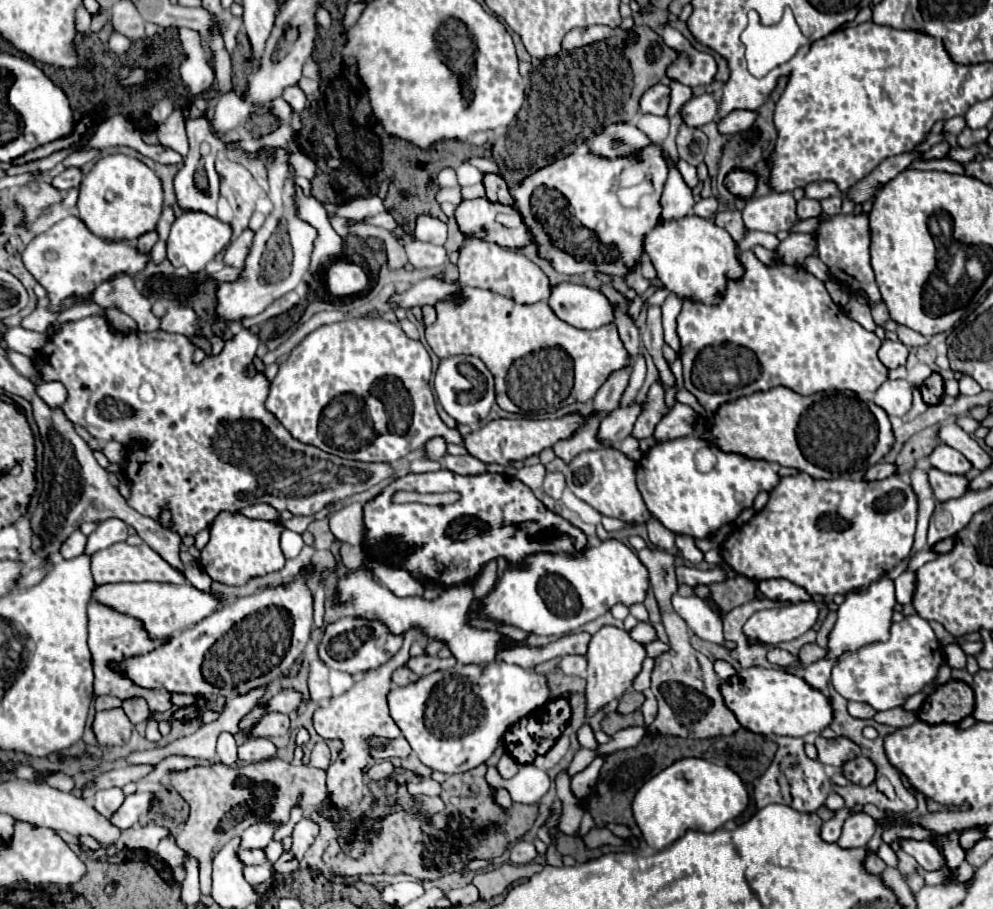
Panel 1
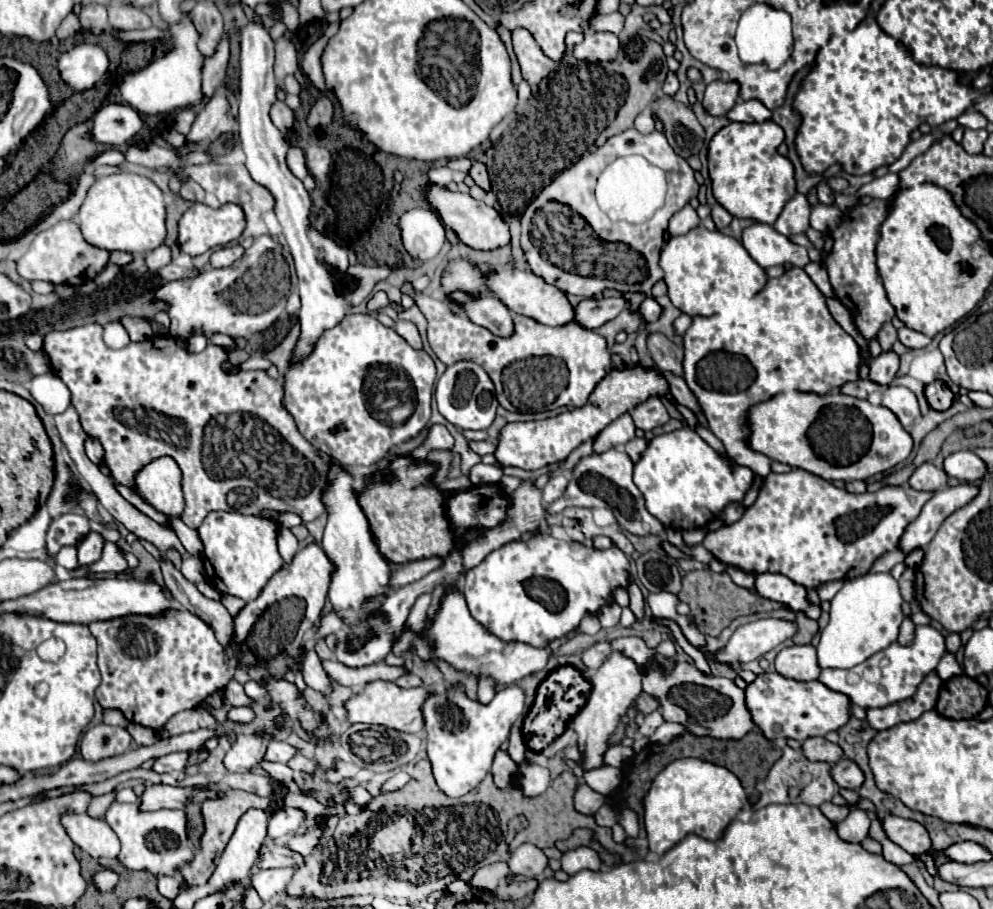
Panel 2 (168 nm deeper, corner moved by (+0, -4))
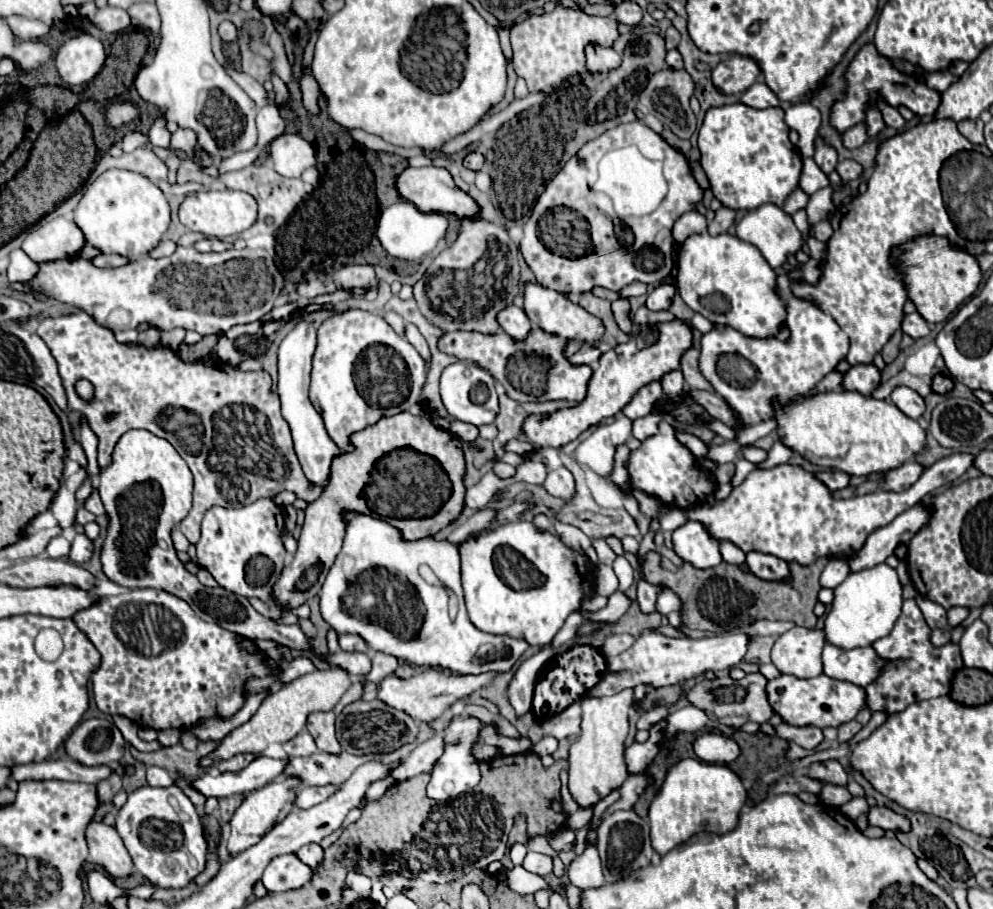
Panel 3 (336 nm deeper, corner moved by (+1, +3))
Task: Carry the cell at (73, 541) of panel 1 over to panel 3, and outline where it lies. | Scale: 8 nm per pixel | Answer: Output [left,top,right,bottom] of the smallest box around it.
[47,535,71,559]

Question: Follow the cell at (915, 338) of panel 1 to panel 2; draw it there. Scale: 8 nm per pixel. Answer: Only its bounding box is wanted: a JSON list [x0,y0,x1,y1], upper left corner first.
[898,326,930,348]

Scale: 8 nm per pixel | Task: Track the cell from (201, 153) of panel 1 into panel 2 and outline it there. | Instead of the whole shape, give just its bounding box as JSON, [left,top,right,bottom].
[202,38,230,96]

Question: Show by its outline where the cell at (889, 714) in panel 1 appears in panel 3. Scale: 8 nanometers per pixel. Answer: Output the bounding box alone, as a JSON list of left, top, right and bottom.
[865,599,963,715]

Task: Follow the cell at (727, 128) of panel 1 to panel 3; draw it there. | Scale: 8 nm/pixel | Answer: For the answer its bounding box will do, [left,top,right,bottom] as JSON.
[741,81,779,109]

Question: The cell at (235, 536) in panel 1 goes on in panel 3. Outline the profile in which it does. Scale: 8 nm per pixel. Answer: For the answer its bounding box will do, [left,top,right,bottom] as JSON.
[197,499,285,601]

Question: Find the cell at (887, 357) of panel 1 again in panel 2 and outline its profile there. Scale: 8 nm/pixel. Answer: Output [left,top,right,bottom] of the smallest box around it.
[870,352,898,386]

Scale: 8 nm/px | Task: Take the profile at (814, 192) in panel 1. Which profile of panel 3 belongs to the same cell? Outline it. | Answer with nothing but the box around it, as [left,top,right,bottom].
[835,161,863,183]

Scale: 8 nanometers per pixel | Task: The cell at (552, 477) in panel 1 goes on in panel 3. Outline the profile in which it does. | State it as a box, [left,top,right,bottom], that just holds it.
[543,465,575,499]

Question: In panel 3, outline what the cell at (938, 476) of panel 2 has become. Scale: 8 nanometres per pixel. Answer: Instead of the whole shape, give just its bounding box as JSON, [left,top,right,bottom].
[883,461,925,491]

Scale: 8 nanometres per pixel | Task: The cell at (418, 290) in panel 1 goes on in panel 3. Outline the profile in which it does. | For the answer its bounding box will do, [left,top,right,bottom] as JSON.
[497,305,531,339]

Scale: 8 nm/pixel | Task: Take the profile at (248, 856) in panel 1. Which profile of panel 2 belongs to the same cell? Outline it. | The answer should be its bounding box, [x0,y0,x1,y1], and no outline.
[256,844,304,870]

